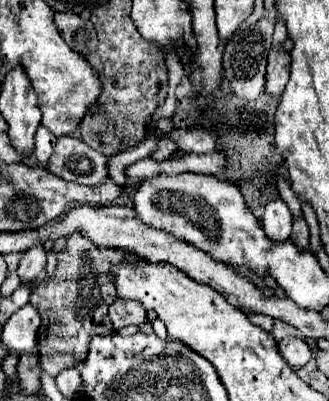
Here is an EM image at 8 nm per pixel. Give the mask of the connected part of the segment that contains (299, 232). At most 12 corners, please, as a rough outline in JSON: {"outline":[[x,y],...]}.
{"outline":[[303,218],[293,222],[291,240],[309,248],[309,228]]}

